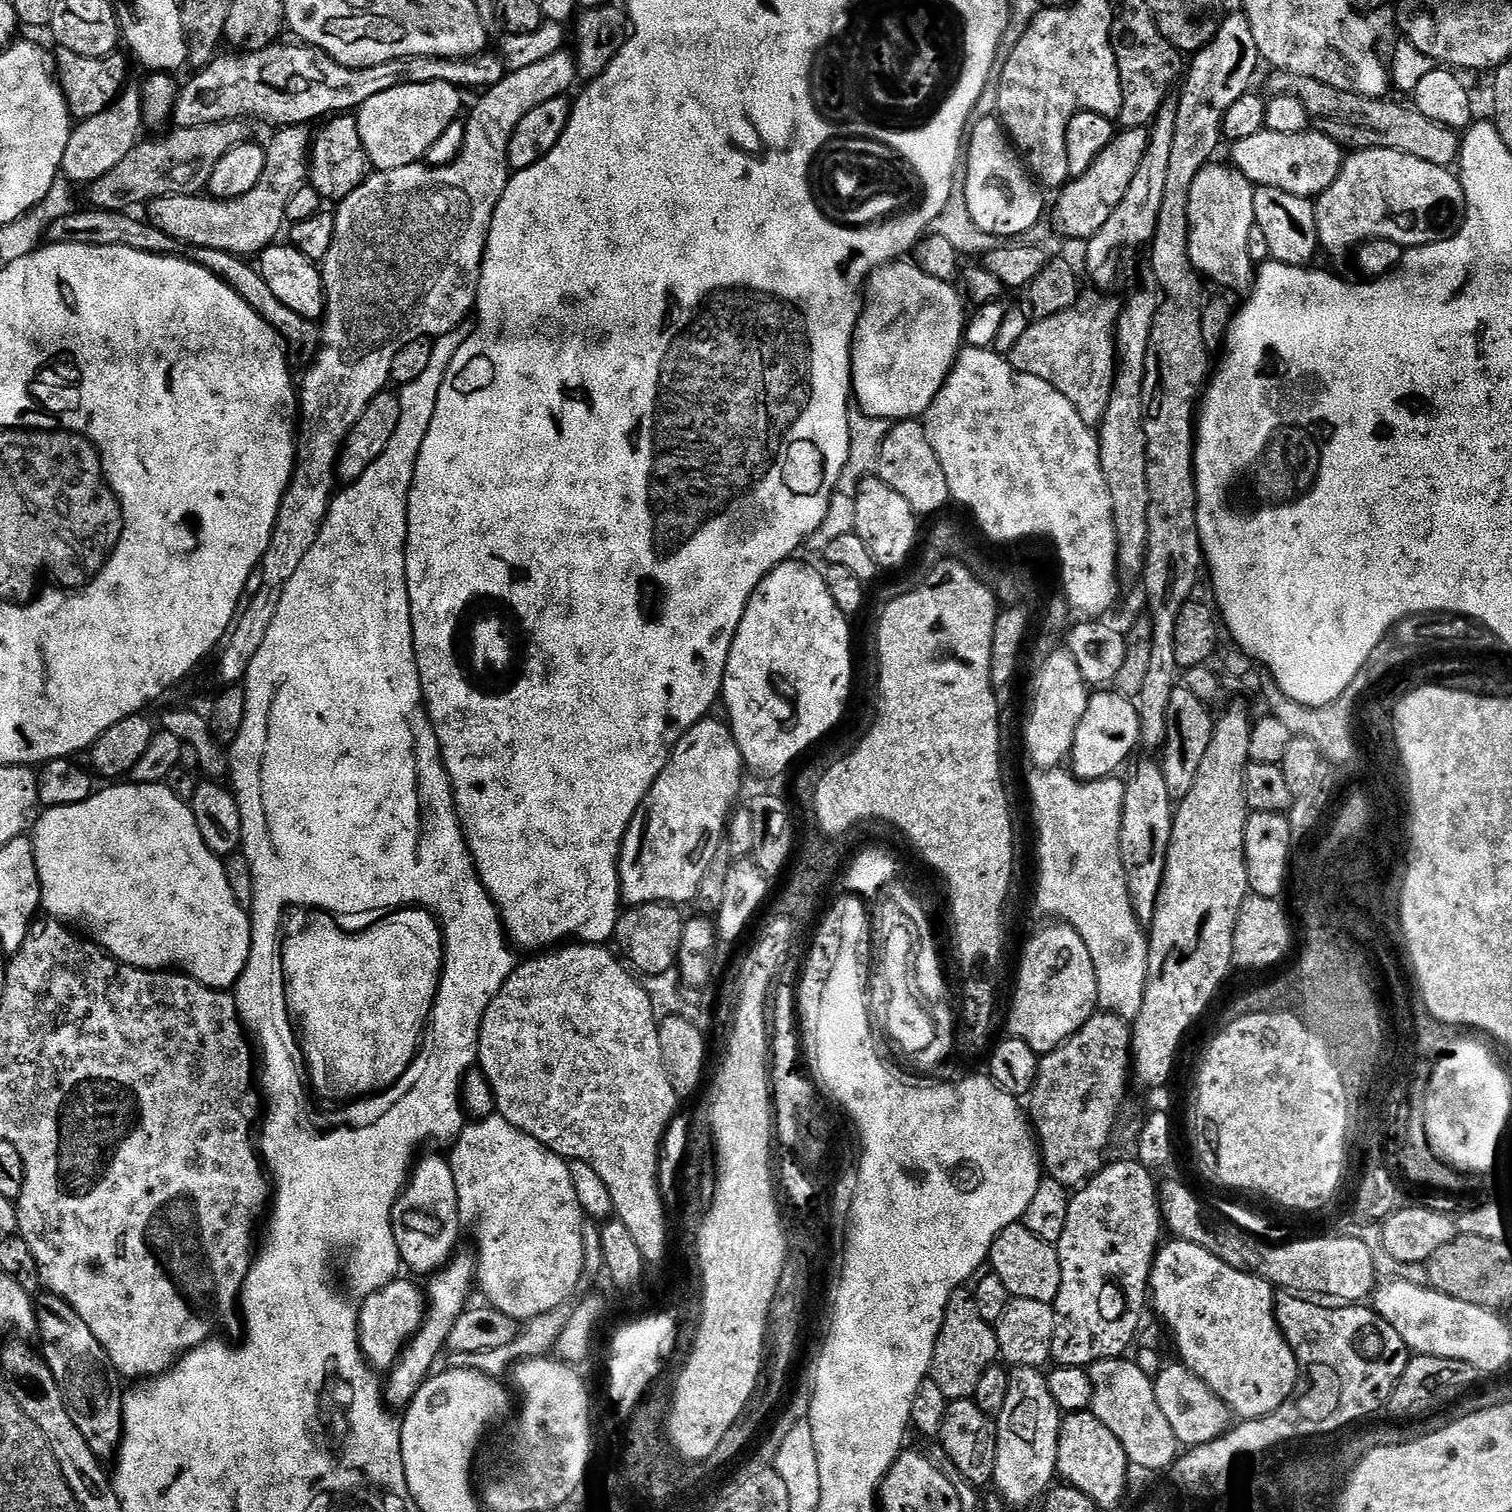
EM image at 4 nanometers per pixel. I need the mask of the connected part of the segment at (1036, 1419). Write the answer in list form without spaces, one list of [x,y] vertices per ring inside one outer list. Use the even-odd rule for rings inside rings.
[[[1012,1368],[1008,1374],[1006,1406],[996,1421],[996,1457],[992,1484],[1000,1496],[1016,1508],[1035,1505],[1057,1479],[1056,1462],[1060,1437],[1060,1407],[1050,1395],[1048,1377],[1038,1368]]]

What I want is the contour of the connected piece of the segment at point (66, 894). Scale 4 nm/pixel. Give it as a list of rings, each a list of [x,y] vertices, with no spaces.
[[[116,782],[113,784],[116,784],[113,788],[104,788],[101,792],[100,789],[93,791],[92,796],[86,798],[86,802],[41,811],[34,825],[32,845],[38,866],[40,903],[43,911],[51,919],[59,920],[61,924],[83,934],[118,962],[149,970],[179,970],[184,975],[193,976],[195,980],[211,988],[235,989],[238,978],[250,958],[252,921],[245,908],[238,906],[234,894],[230,891],[230,882],[226,882],[223,859],[212,853],[210,846],[206,846],[206,842],[202,842],[198,822],[194,822],[191,803],[178,798],[178,794],[171,792],[167,783],[164,782],[159,784]]]

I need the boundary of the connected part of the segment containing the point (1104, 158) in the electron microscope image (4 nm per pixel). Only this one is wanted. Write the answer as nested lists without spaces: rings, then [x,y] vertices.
[[[1147,127],[1126,128],[1117,131],[1116,137],[1094,158],[1094,164],[1081,176],[1069,179],[1063,188],[1055,193],[1056,205],[1051,205],[1052,228],[1060,236],[1065,236],[1068,240],[1081,240],[1087,242],[1091,240],[1102,226],[1106,226],[1106,218],[1114,214],[1118,202],[1130,190],[1130,182],[1138,170],[1138,162],[1142,160],[1148,145]]]

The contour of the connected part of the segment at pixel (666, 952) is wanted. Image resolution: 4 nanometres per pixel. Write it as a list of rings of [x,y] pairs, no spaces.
[[[658,902],[634,904],[621,911],[616,923],[614,944],[620,947],[619,955],[641,977],[666,974],[677,967],[680,959],[682,930],[686,919],[685,913],[680,912],[683,911],[675,904],[659,904]]]

